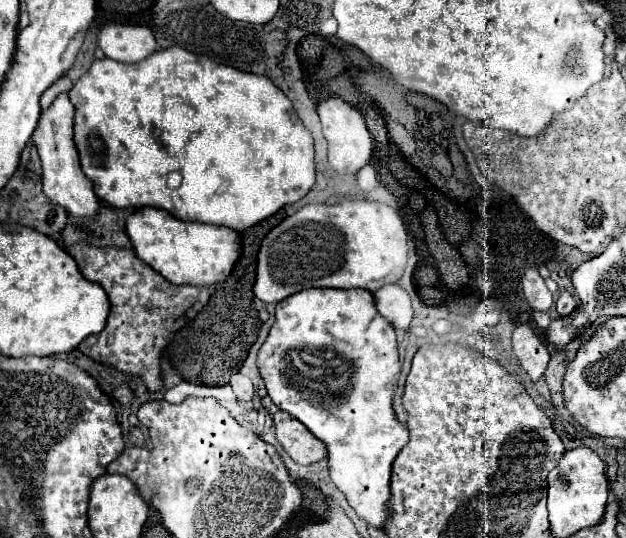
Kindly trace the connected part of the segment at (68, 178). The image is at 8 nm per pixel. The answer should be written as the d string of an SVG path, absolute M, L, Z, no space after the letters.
M59 93L55 101L41 111L41 119L37 123L35 133L31 135L31 141L37 147L37 153L41 157L43 167L43 193L53 199L53 203L61 205L67 213L73 213L77 217L93 217L99 209L99 199L93 193L91 181L85 177L79 165L79 153L73 141L73 115L75 107L69 101L67 93Z

